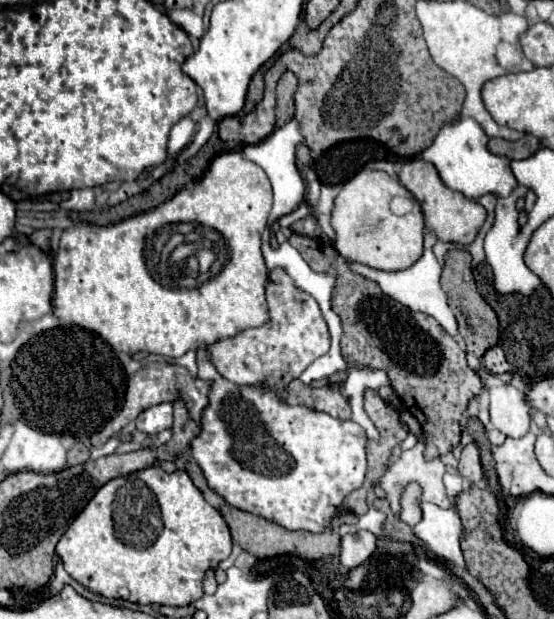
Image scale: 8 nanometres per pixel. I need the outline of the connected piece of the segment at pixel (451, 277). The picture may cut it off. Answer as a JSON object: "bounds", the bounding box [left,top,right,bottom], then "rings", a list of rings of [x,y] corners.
{"bounds":[441,248,499,358],"rings":[[[465,248],[449,250],[445,254],[441,286],[443,286],[445,294],[447,294],[449,308],[453,310],[453,314],[457,318],[459,334],[461,334],[461,340],[465,342],[465,350],[475,354],[477,358],[481,358],[491,346],[497,344],[497,340],[499,340],[499,324],[497,324],[497,316],[491,310],[491,306],[477,292],[477,286],[475,286],[473,274],[471,274],[471,254]]]}

